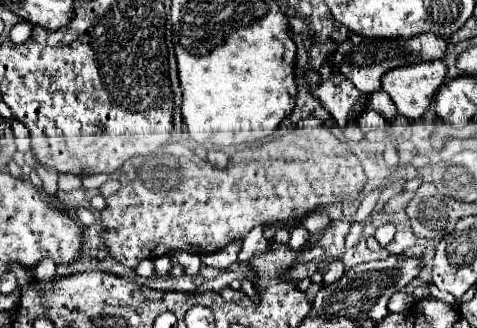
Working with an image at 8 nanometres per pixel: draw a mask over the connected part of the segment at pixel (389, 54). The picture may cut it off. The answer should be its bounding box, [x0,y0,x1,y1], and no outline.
[331,34,447,94]

